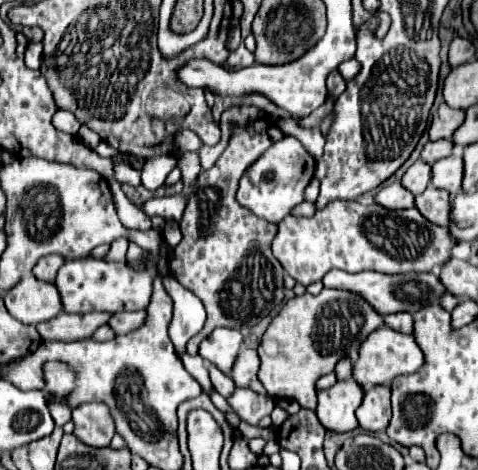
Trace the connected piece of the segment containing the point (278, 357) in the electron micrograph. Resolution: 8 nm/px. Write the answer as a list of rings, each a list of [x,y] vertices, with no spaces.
[[[323,289],[319,295],[305,293],[289,299],[269,323],[257,347],[261,359],[259,379],[263,381],[267,395],[273,399],[295,399],[301,407],[315,409],[315,383],[335,369],[335,363],[345,357],[351,343],[347,341],[343,349],[343,345],[335,341],[335,335],[331,335],[331,327],[341,325],[341,319],[365,319],[361,313],[363,309],[369,309],[369,305],[361,297],[337,289]]]

